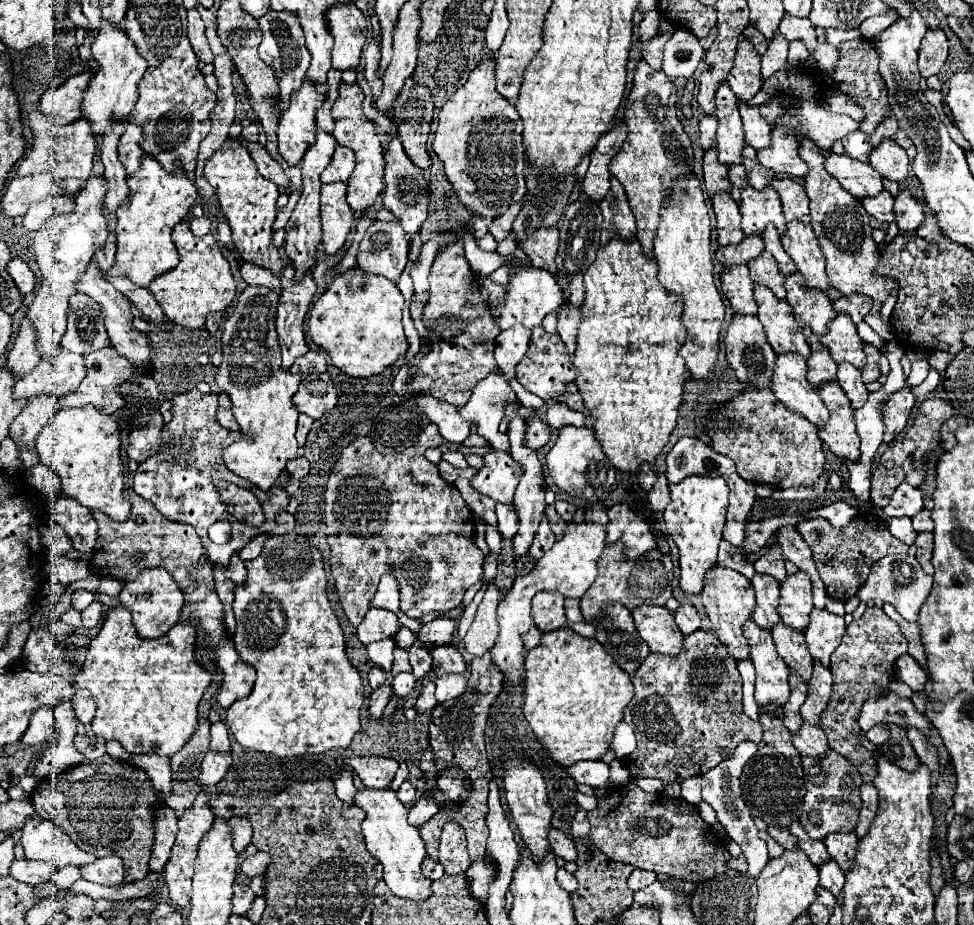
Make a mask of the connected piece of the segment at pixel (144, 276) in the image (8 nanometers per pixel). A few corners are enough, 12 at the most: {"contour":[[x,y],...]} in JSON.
{"contour":[[144,154],[116,210],[104,278],[140,288],[174,270],[172,228],[198,192]]}

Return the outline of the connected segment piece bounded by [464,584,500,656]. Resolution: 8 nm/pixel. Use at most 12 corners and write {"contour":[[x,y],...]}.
{"contour":[[494,584],[484,592],[476,618],[464,636],[472,656],[484,656],[496,642]]}

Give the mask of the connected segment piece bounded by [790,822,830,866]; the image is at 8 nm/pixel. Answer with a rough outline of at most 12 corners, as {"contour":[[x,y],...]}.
{"contour":[[798,822],[790,832],[814,866],[828,862],[822,840],[812,840]]}

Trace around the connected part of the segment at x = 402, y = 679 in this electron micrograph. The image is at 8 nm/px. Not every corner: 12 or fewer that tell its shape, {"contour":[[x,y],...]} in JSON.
{"contour":[[412,672],[392,678],[396,696],[406,698],[416,686]]}

